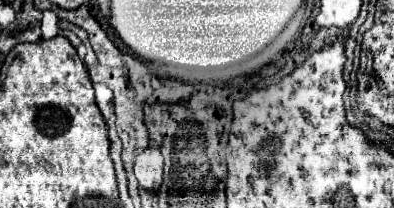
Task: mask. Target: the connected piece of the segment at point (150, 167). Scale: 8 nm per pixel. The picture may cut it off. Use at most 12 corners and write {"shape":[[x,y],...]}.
{"shape":[[145,148],[133,166],[139,186],[155,192],[163,182],[159,148]]}

